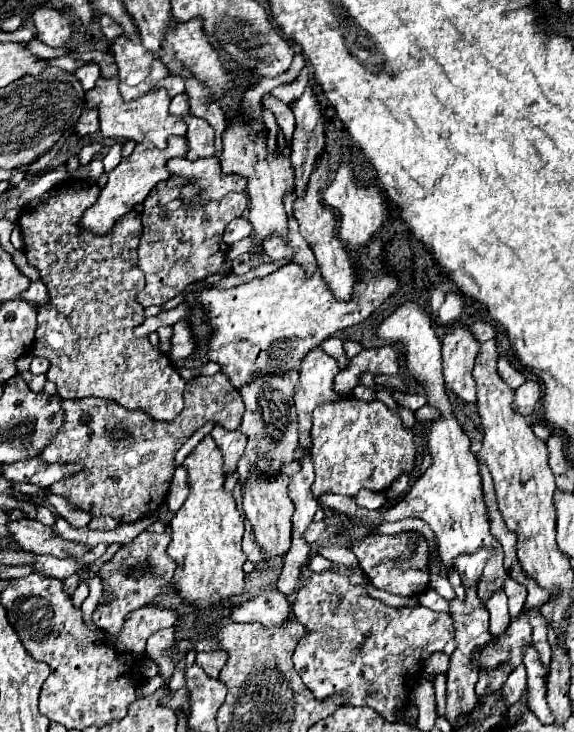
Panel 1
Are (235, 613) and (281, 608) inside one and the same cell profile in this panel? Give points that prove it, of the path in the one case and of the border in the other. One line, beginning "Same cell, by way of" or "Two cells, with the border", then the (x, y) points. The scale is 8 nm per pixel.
Same cell, by way of (261, 612)

